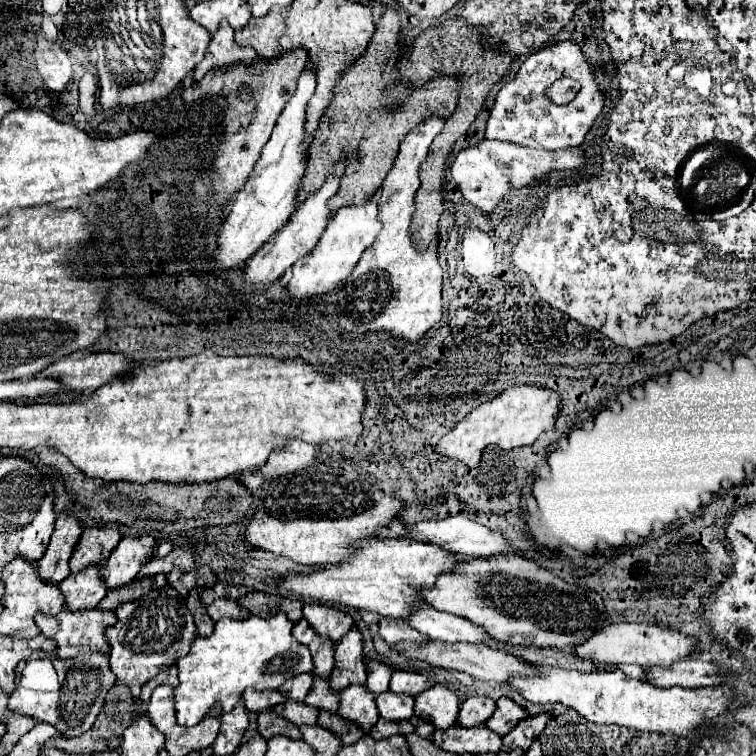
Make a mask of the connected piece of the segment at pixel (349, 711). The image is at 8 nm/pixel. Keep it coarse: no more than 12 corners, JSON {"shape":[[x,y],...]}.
{"shape":[[349,686],[337,714],[369,734],[379,720],[375,696]]}

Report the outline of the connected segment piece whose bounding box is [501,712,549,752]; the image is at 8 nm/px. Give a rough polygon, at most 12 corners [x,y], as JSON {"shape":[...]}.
{"shape":[[549,714],[523,718],[507,736],[501,752],[527,750],[539,738]]}

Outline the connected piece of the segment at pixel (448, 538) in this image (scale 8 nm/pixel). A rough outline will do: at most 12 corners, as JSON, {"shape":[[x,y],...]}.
{"shape":[[463,516],[407,526],[409,538],[473,558],[509,542]]}

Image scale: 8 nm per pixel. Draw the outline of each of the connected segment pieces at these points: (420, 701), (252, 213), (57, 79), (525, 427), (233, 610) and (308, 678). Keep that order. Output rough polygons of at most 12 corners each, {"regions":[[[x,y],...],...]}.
{"regions":[[[443,684],[415,696],[415,716],[435,728],[457,722],[459,698]],[[303,70],[221,224],[217,270],[247,262],[293,214],[305,172]],[[37,36],[35,60],[45,86],[65,92],[73,64],[57,42]],[[511,386],[477,406],[435,452],[477,468],[487,446],[531,446],[561,396]],[[229,598],[215,600],[207,606],[213,622],[221,618],[245,620],[249,610]],[[297,674],[279,688],[287,698],[303,700],[313,674]]]}

